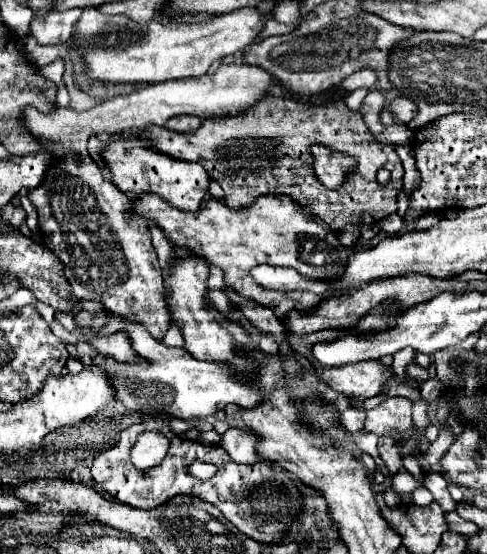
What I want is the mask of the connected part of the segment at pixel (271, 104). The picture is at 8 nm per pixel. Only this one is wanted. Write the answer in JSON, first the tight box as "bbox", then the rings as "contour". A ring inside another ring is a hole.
{"bbox":[143,98,403,230],"contour":[[[265,98],[265,102],[257,102],[253,110],[235,116],[207,118],[195,134],[179,134],[163,126],[149,126],[143,136],[145,134],[157,150],[173,158],[199,162],[209,178],[221,184],[229,206],[249,204],[261,194],[285,194],[307,210],[313,210],[313,214],[317,214],[331,230],[341,230],[351,222],[363,220],[367,220],[367,224],[353,226],[375,226],[391,212],[397,212],[395,200],[403,186],[403,164],[393,152],[393,146],[375,142],[361,114],[351,112],[343,100],[307,106],[287,98]],[[313,144],[329,146],[341,154],[353,154],[357,160],[367,160],[367,170],[365,166],[357,166],[357,174],[349,174],[349,182],[345,182],[341,190],[335,190],[339,198],[337,202],[331,202],[329,190],[325,190],[313,174]],[[385,166],[391,170],[391,182],[387,186],[375,180],[377,170]]]}

